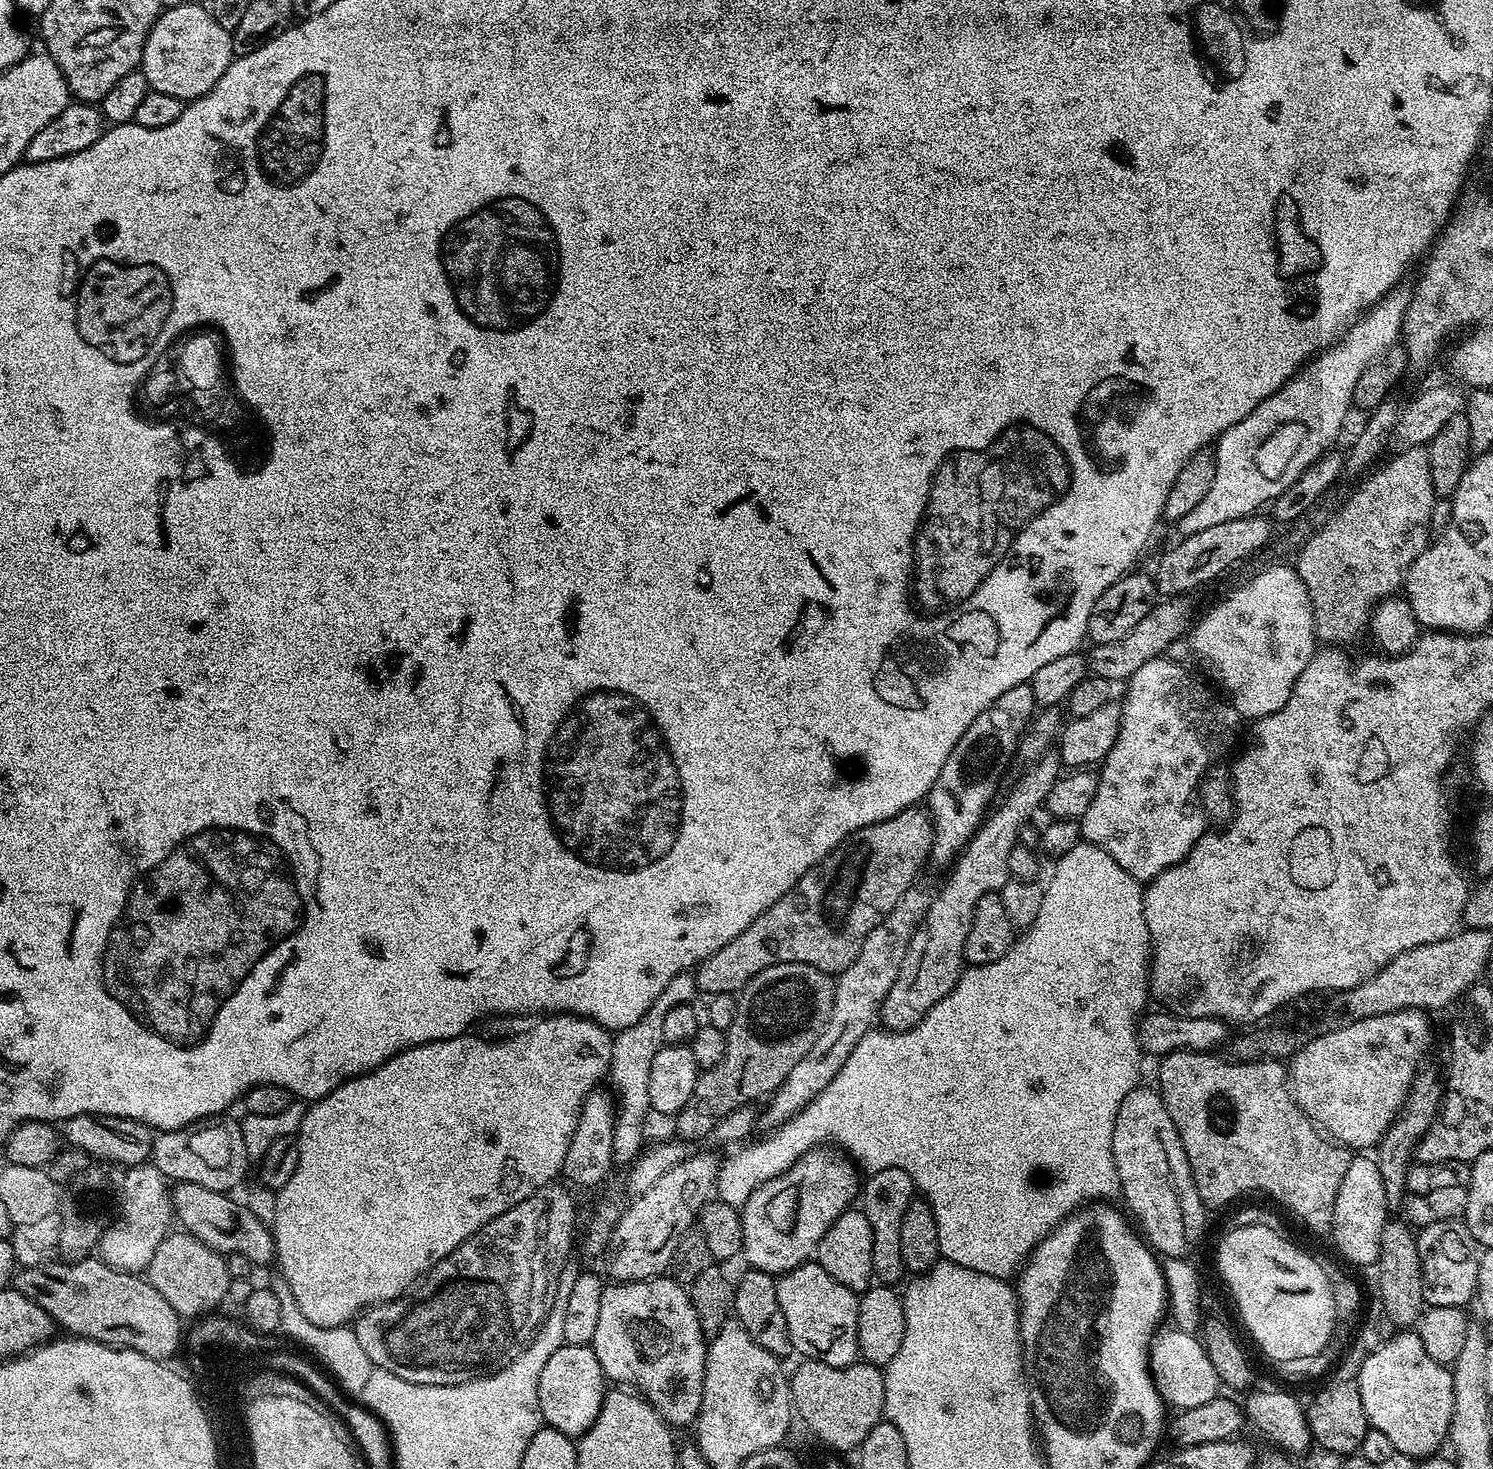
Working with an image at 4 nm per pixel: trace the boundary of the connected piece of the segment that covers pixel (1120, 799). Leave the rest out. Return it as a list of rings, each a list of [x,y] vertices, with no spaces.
[[[1157,658],[1146,662],[1146,666],[1138,666],[1138,670],[1134,675],[1126,681],[1128,694],[1124,700],[1122,699],[1118,738],[1099,765],[1098,775],[1100,781],[1098,782],[1098,790],[1094,794],[1094,802],[1090,802],[1090,810],[1086,810],[1086,814],[1080,817],[1078,821],[1080,835],[1087,843],[1096,844],[1102,850],[1106,850],[1106,854],[1110,854],[1110,858],[1114,858],[1114,862],[1118,862],[1118,866],[1122,866],[1122,870],[1126,870],[1126,874],[1130,874],[1135,880],[1141,882],[1152,880],[1158,874],[1165,872],[1170,866],[1174,866],[1179,860],[1184,860],[1186,854],[1190,854],[1192,847],[1204,835],[1206,831],[1205,816],[1195,803],[1191,802],[1191,804],[1188,804],[1188,799],[1190,801],[1193,799],[1194,793],[1197,791],[1197,784],[1202,778],[1203,772],[1212,764],[1217,763],[1223,757],[1220,756],[1223,752],[1231,750],[1232,743],[1236,740],[1236,727],[1242,724],[1242,718],[1234,711],[1227,699],[1217,695],[1207,683],[1204,685],[1198,677],[1191,676],[1187,672],[1188,670],[1183,664],[1175,664],[1169,660]]]

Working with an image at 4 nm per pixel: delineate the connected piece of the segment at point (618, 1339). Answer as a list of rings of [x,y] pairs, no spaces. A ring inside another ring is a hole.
[[[667,1275],[653,1280],[626,1280],[612,1282],[602,1294],[598,1313],[598,1326],[590,1343],[605,1377],[617,1380],[617,1385],[627,1386],[643,1396],[669,1426],[691,1425],[702,1406],[704,1393],[704,1371],[708,1346],[698,1314],[692,1305],[689,1289]]]

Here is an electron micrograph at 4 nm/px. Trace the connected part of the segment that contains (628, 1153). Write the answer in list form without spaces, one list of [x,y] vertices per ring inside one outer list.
[[[680,972],[670,980],[666,989],[655,999],[654,1004],[633,1026],[626,1027],[615,1033],[611,1046],[611,1066],[609,1068],[609,1081],[612,1080],[617,1105],[617,1117],[614,1128],[614,1146],[612,1147],[612,1163],[631,1165],[640,1156],[646,1142],[644,1132],[648,1116],[651,1115],[650,1102],[650,1069],[658,1050],[664,1047],[662,1038],[663,1021],[669,1010],[682,1004],[695,1001],[698,996],[696,978],[693,973]]]

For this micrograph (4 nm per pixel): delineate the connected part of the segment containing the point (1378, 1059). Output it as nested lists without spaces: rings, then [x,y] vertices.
[[[1404,1008],[1400,1012],[1366,1018],[1362,1022],[1348,1024],[1345,1028],[1321,1032],[1320,1035],[1311,1037],[1291,1057],[1286,1072],[1292,1099],[1301,1112],[1335,1143],[1349,1150],[1375,1149],[1408,1100],[1408,1092],[1411,1091],[1413,1080],[1422,1064],[1420,1059],[1432,1040],[1432,1028],[1424,1016],[1427,1015],[1423,1011]]]

